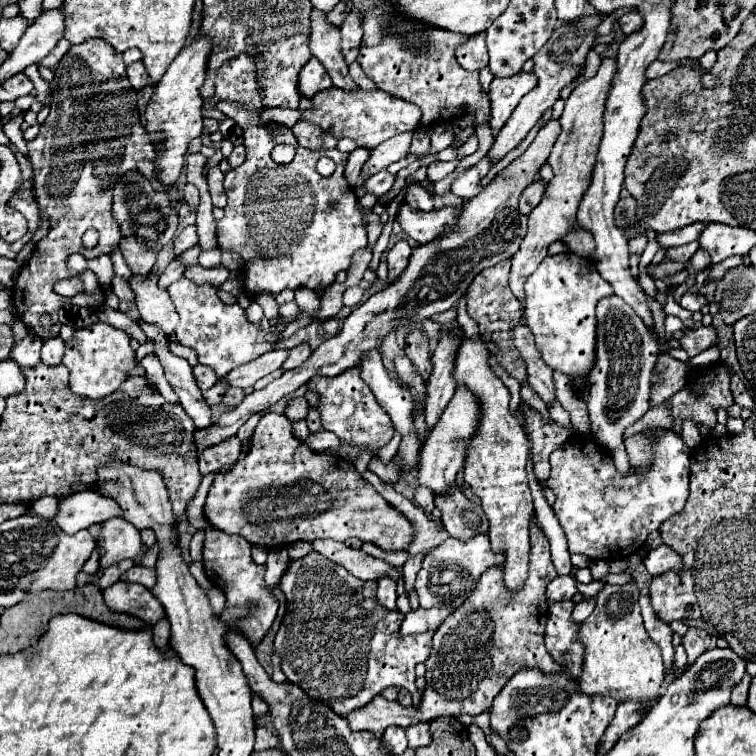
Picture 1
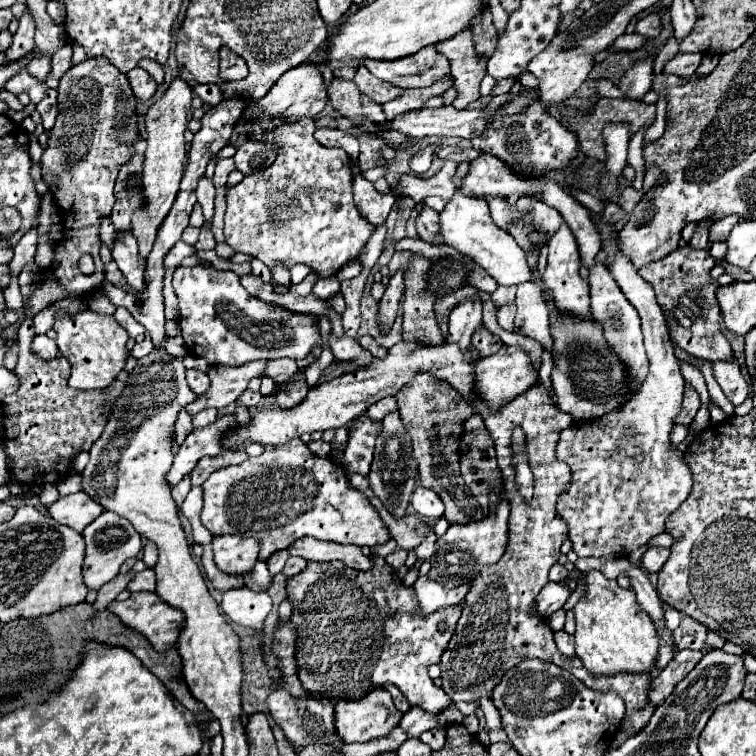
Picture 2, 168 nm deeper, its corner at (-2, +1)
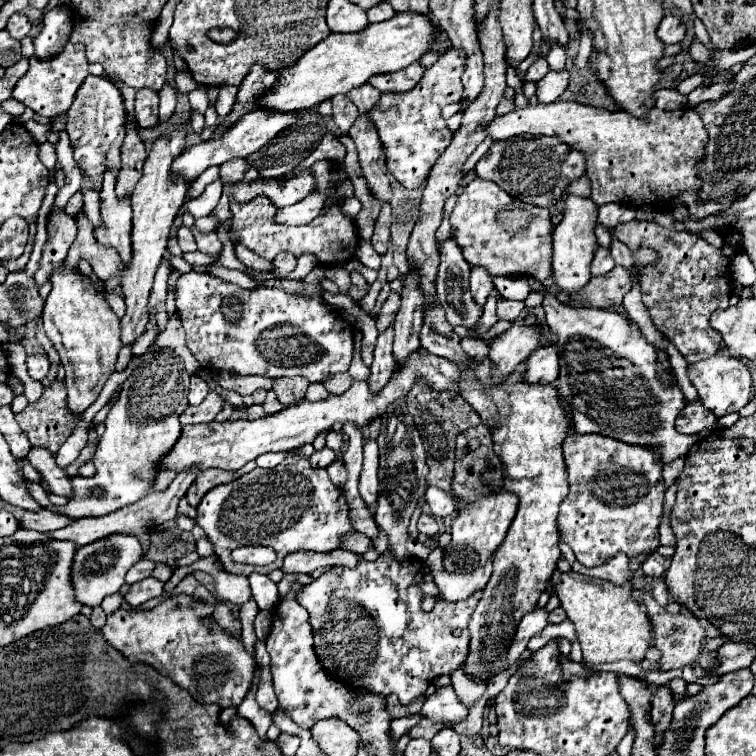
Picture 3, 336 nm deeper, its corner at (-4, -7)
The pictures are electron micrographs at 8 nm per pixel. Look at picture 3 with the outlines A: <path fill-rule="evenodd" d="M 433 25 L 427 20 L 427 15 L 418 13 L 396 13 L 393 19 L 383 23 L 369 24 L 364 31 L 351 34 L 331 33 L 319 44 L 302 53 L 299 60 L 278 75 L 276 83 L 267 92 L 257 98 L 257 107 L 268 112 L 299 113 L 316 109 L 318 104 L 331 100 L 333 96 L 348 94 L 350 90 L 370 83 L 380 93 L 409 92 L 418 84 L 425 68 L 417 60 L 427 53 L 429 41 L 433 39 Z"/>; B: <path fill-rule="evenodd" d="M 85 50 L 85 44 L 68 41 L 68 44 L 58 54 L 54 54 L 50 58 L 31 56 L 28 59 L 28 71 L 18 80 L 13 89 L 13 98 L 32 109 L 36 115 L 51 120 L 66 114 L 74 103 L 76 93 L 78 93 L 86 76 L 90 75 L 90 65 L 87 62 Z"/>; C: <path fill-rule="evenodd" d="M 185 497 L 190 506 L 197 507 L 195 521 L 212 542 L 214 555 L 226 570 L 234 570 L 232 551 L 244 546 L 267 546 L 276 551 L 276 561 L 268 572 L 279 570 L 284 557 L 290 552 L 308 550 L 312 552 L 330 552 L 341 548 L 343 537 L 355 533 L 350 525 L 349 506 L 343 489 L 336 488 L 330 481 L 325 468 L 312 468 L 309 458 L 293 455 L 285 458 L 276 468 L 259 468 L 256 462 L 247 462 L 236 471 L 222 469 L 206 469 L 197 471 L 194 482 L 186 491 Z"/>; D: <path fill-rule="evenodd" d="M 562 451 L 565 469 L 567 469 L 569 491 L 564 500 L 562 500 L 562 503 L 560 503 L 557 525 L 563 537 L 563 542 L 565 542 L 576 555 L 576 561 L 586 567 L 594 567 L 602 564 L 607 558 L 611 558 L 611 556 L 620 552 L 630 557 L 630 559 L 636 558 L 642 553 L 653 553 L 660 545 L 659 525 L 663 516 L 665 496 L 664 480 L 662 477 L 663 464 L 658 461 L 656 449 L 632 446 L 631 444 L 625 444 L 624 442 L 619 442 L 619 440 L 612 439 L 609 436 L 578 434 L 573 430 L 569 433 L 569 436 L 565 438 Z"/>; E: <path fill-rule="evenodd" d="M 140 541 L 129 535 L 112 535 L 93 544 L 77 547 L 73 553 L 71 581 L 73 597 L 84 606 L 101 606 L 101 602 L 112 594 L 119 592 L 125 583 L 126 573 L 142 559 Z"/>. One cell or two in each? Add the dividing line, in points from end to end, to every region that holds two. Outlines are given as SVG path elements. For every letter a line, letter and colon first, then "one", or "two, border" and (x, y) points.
A: two, border (417, 61), (409, 63), (392, 73), (378, 73), (369, 82)
B: one
C: two, border (256, 467), (239, 478), (215, 485), (199, 501), (197, 507)
D: one
E: one

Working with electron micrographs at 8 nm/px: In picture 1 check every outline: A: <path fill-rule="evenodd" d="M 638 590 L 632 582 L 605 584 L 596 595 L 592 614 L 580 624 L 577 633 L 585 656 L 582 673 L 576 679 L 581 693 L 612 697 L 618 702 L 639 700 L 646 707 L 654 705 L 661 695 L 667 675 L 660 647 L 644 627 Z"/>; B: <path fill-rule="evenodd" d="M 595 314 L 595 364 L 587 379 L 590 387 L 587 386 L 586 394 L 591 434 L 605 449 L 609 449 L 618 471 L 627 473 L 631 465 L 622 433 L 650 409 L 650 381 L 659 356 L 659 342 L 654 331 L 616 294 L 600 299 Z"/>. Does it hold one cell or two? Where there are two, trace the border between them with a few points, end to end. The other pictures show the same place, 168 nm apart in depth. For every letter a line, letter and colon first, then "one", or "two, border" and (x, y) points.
A: one
B: one

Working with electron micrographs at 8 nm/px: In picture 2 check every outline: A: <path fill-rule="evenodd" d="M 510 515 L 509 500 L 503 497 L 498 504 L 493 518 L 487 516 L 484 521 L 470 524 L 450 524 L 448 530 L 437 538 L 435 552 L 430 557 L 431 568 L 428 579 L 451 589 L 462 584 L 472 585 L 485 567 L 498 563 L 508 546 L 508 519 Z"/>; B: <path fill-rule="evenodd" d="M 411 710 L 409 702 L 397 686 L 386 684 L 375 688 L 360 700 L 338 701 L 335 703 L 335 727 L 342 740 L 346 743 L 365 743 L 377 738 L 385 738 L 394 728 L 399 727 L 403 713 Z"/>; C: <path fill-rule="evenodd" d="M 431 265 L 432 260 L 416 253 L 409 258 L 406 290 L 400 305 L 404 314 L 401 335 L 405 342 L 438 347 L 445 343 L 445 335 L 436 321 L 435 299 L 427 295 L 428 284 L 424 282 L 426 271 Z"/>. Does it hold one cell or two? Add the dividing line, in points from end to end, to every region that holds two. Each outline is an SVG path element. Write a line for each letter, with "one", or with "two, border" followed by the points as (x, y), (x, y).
A: one
B: two, border (383, 688), (389, 693), (393, 703), (403, 712)
C: one

